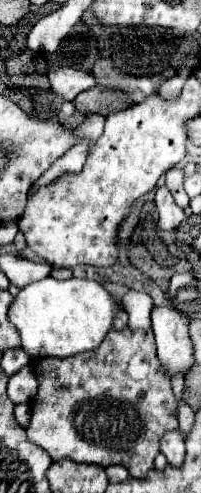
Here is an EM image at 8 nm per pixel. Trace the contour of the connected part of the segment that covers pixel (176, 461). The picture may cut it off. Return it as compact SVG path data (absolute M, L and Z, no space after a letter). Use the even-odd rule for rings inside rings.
M173 430L173 432L167 432L165 438L161 440L161 452L165 454L167 462L175 468L179 468L185 460L185 442L183 442L183 436L179 430Z

